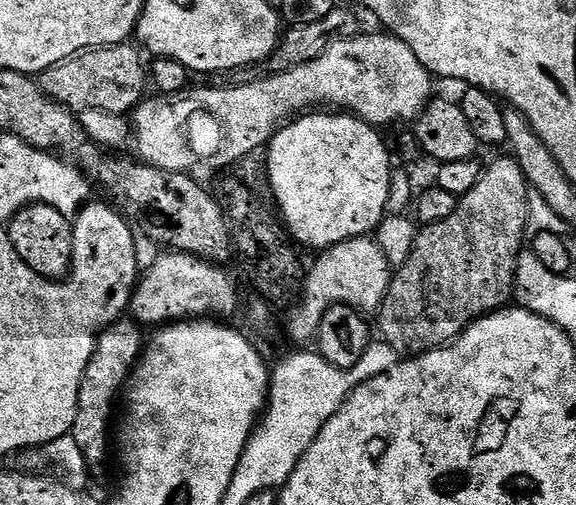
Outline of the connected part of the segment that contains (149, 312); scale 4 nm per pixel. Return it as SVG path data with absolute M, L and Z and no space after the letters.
M167 253L142 276L133 299L138 322L167 325L172 321L194 321L204 317L227 317L239 307L239 287L222 266L196 255Z

